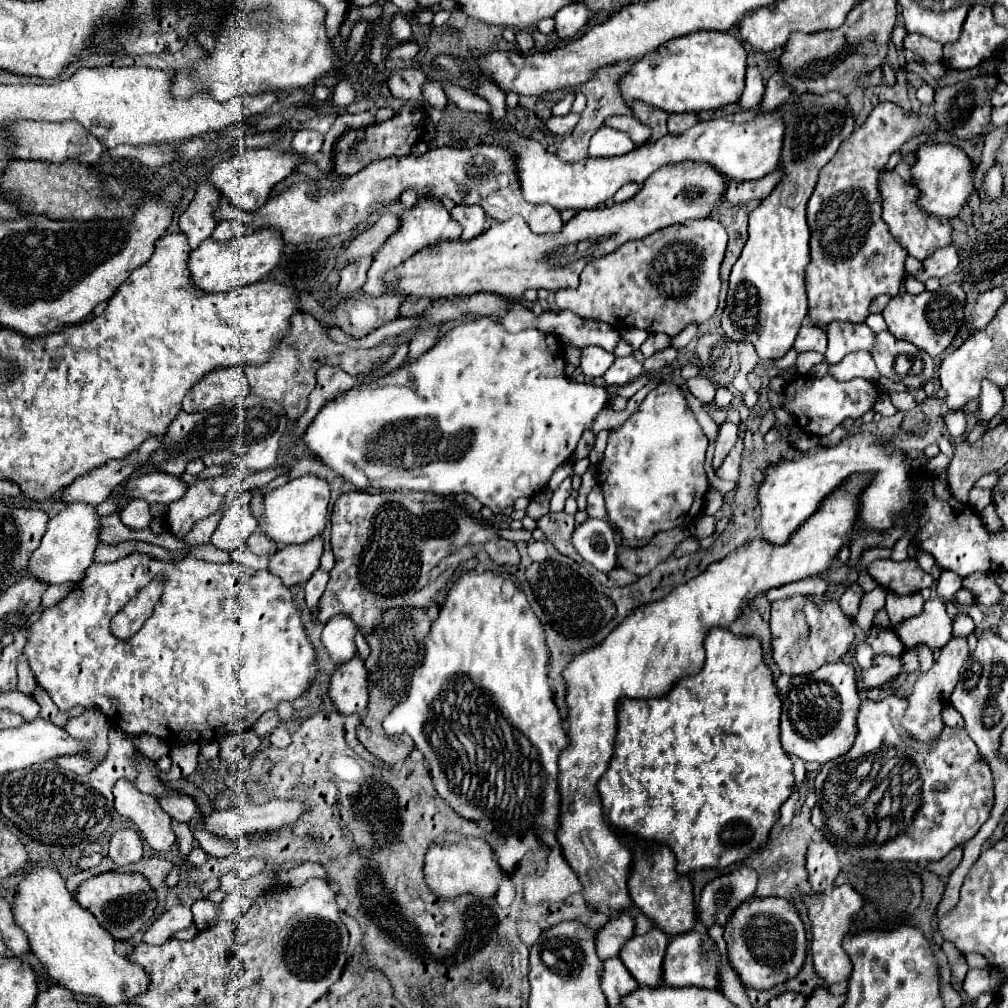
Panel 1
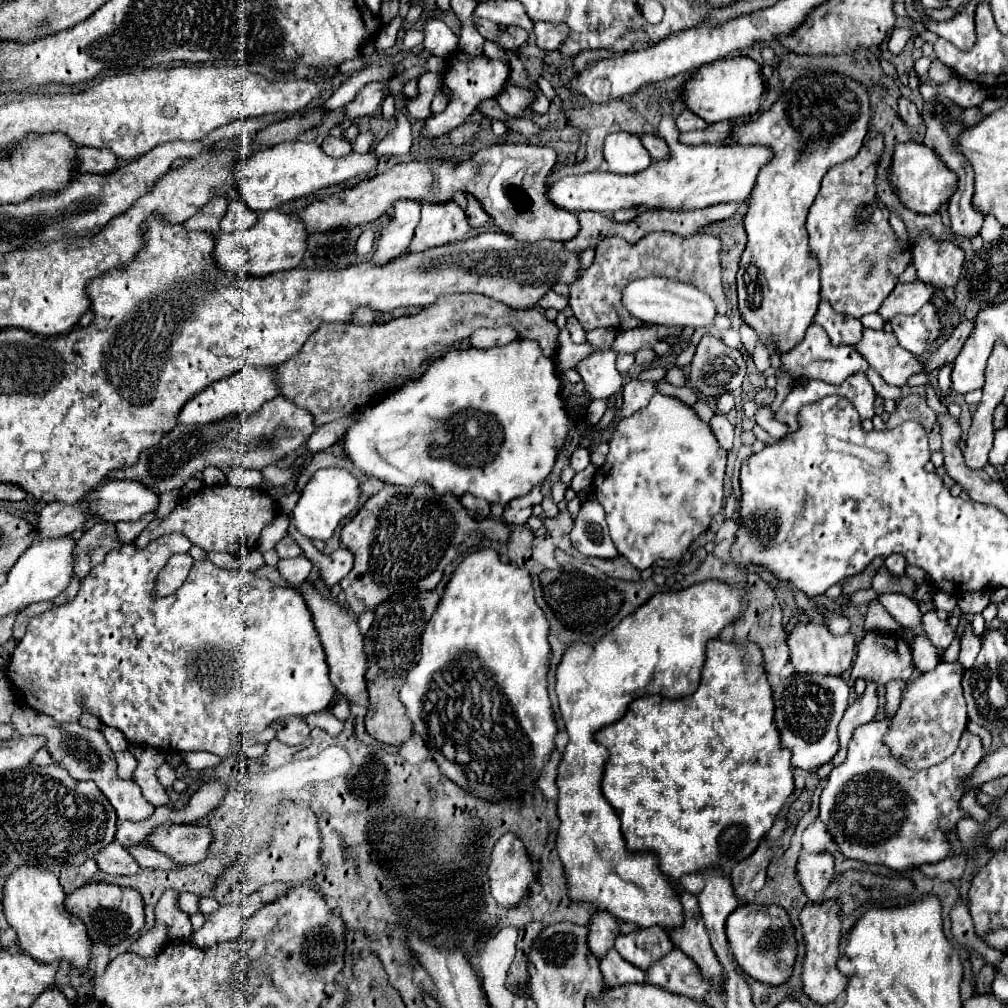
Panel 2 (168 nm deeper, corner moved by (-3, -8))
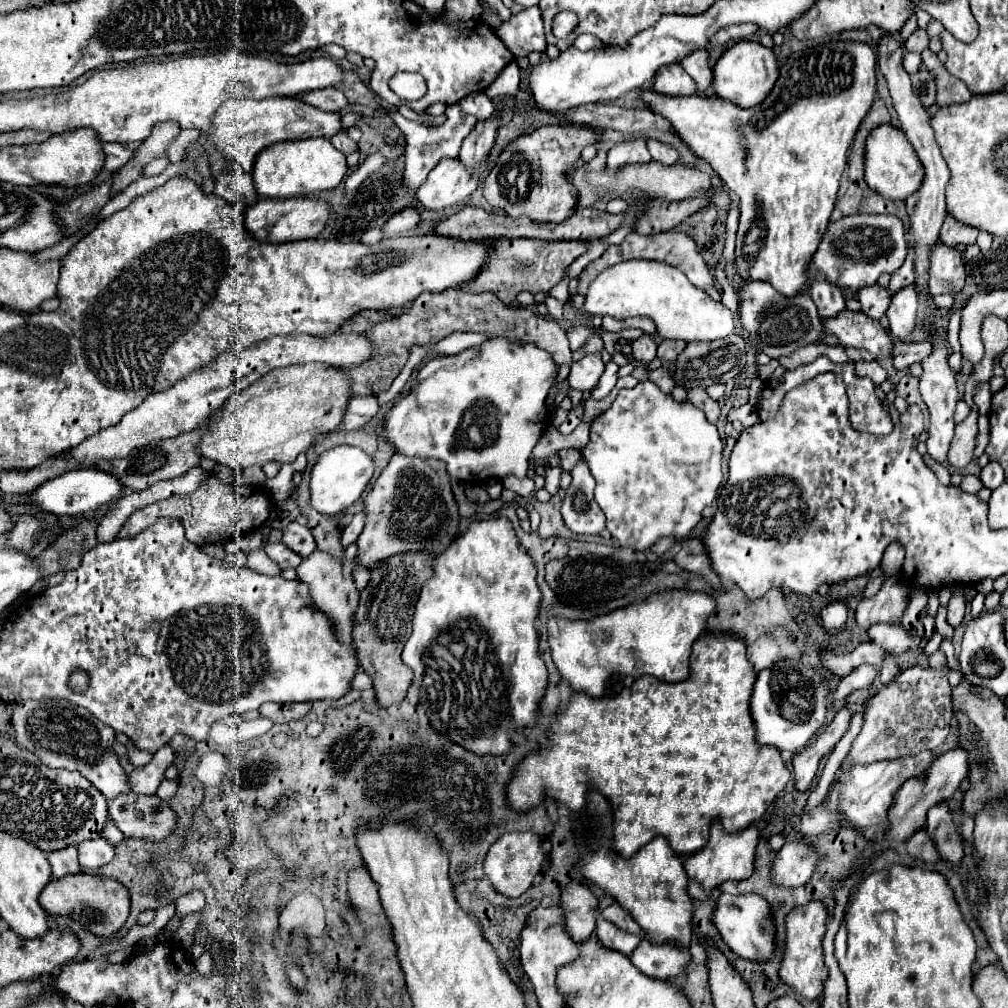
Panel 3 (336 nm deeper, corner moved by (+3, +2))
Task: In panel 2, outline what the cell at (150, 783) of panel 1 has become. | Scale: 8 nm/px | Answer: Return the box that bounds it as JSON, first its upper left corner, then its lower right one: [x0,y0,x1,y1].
[116,749,136,779]

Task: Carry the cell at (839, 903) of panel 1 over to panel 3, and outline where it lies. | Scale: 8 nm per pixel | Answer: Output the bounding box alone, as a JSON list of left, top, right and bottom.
[780,901,828,999]

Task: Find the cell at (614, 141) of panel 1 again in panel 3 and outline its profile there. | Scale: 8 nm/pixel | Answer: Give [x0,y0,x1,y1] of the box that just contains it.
[608,139,652,173]

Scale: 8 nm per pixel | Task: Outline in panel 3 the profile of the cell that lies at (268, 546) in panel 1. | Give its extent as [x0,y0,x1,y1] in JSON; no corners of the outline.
[282,521,316,557]

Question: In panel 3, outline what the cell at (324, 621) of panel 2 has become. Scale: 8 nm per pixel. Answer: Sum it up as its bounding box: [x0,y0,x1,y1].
[296,551,358,643]

